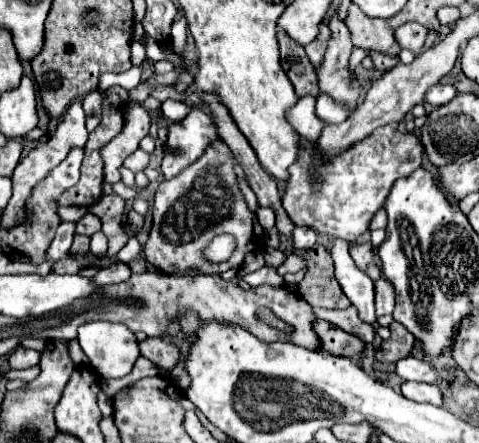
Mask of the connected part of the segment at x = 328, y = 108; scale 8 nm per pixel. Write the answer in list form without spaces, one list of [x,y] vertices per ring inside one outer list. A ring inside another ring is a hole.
[[[320,94],[318,96],[318,104],[316,104],[316,116],[322,118],[324,124],[340,124],[348,118],[348,110],[342,104],[336,104],[334,100],[330,100],[330,96]]]

